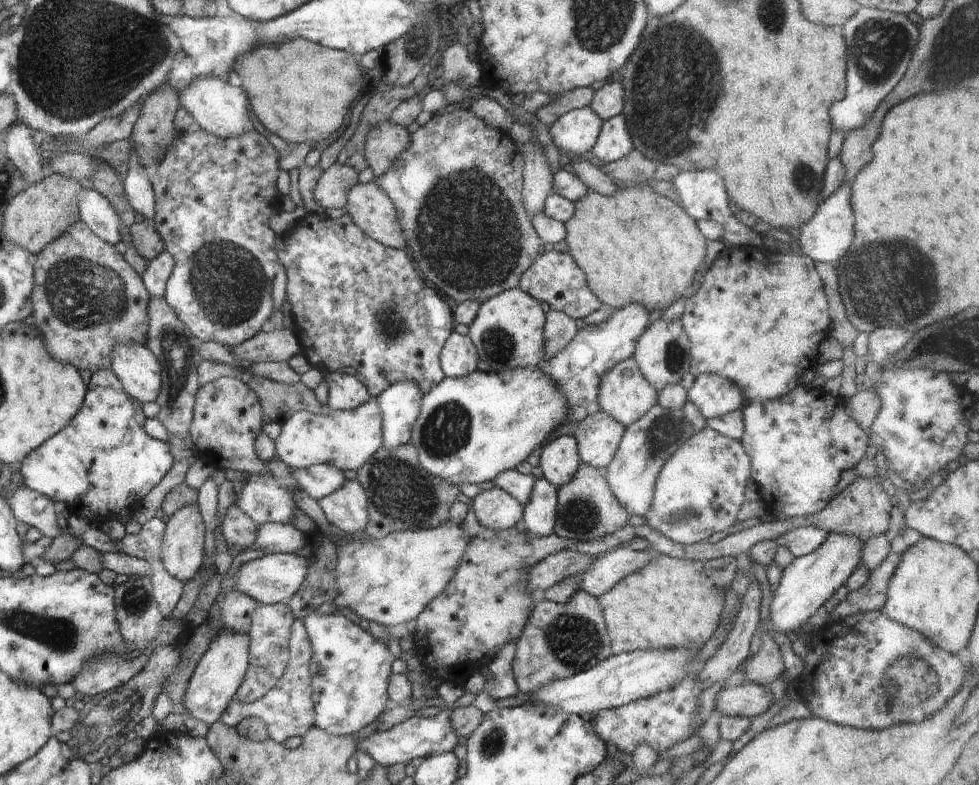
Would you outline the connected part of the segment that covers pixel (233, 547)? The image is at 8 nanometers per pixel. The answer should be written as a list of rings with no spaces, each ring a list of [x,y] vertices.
[[[236,503],[229,507],[219,532],[222,532],[233,558],[255,544],[257,527],[258,525]]]

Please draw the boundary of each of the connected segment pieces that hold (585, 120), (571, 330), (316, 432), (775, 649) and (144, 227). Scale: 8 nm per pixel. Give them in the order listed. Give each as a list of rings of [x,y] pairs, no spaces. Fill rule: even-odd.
[[[588,106],[559,116],[550,126],[550,135],[559,149],[579,157],[594,146],[602,125],[603,120]]]
[[[548,311],[546,314],[546,322],[543,330],[545,336],[545,358],[550,360],[576,336],[579,331],[576,321],[570,318],[565,312]]]
[[[371,396],[351,411],[330,414],[298,411],[281,425],[280,435],[274,440],[276,456],[292,469],[328,463],[341,471],[357,471],[383,446],[383,418],[377,397]]]
[[[766,632],[758,651],[743,664],[745,680],[761,686],[776,680],[785,668],[782,657],[778,644]]]
[[[144,219],[142,222],[135,222],[127,228],[127,232],[127,241],[132,243],[134,248],[149,262],[165,250],[162,237],[153,221]]]

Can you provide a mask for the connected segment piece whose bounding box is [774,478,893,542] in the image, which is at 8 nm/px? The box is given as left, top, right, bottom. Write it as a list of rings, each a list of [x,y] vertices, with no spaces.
[[[858,479],[855,483],[850,483],[842,492],[837,492],[836,496],[821,510],[807,517],[794,517],[781,522],[774,519],[774,524],[783,530],[790,530],[797,526],[810,525],[821,528],[829,533],[842,533],[858,537],[862,542],[884,534],[888,530],[890,510],[893,506],[890,503],[890,495],[882,489],[881,483],[872,479]]]

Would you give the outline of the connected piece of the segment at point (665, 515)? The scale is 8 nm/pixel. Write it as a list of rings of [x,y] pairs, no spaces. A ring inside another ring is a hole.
[[[708,426],[696,431],[660,469],[649,511],[644,515],[647,520],[646,527],[654,528],[673,543],[685,547],[706,541],[712,534],[730,528],[738,521],[737,512],[745,501],[744,492],[750,478],[750,469],[749,456],[740,441],[718,434]]]

